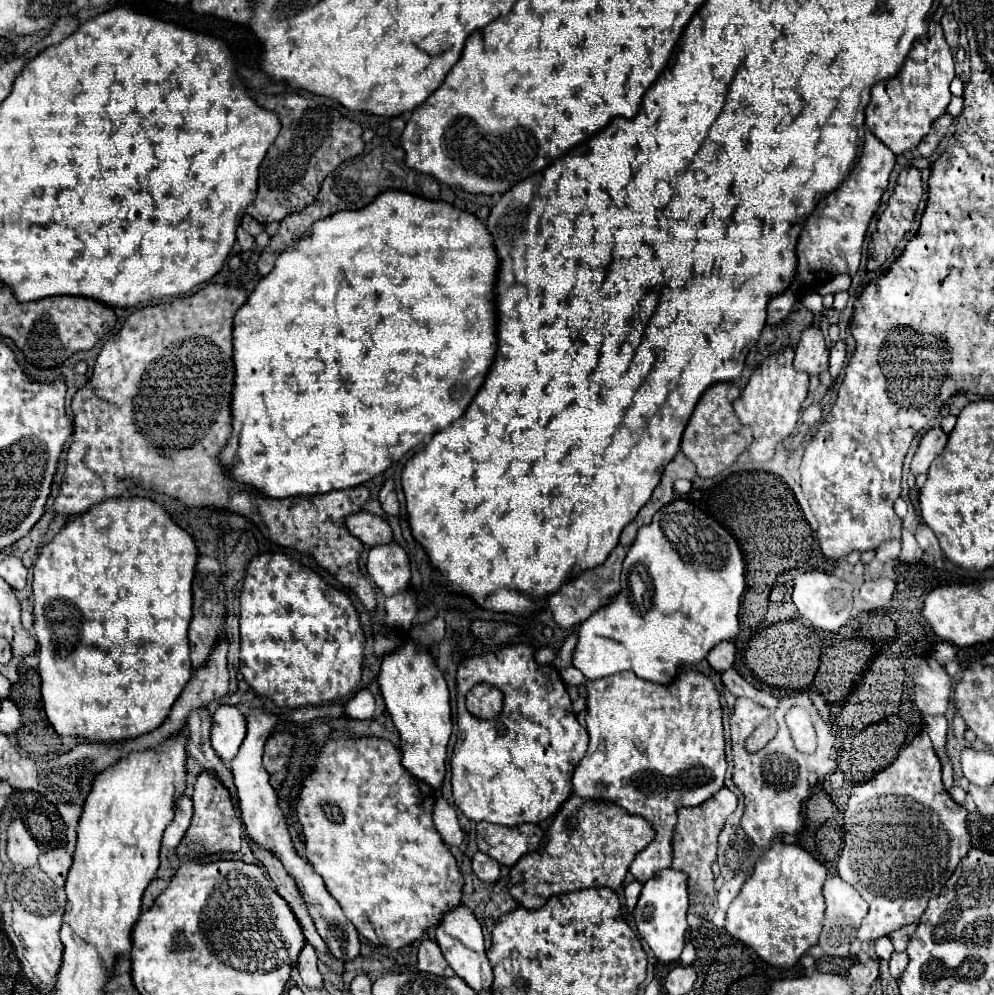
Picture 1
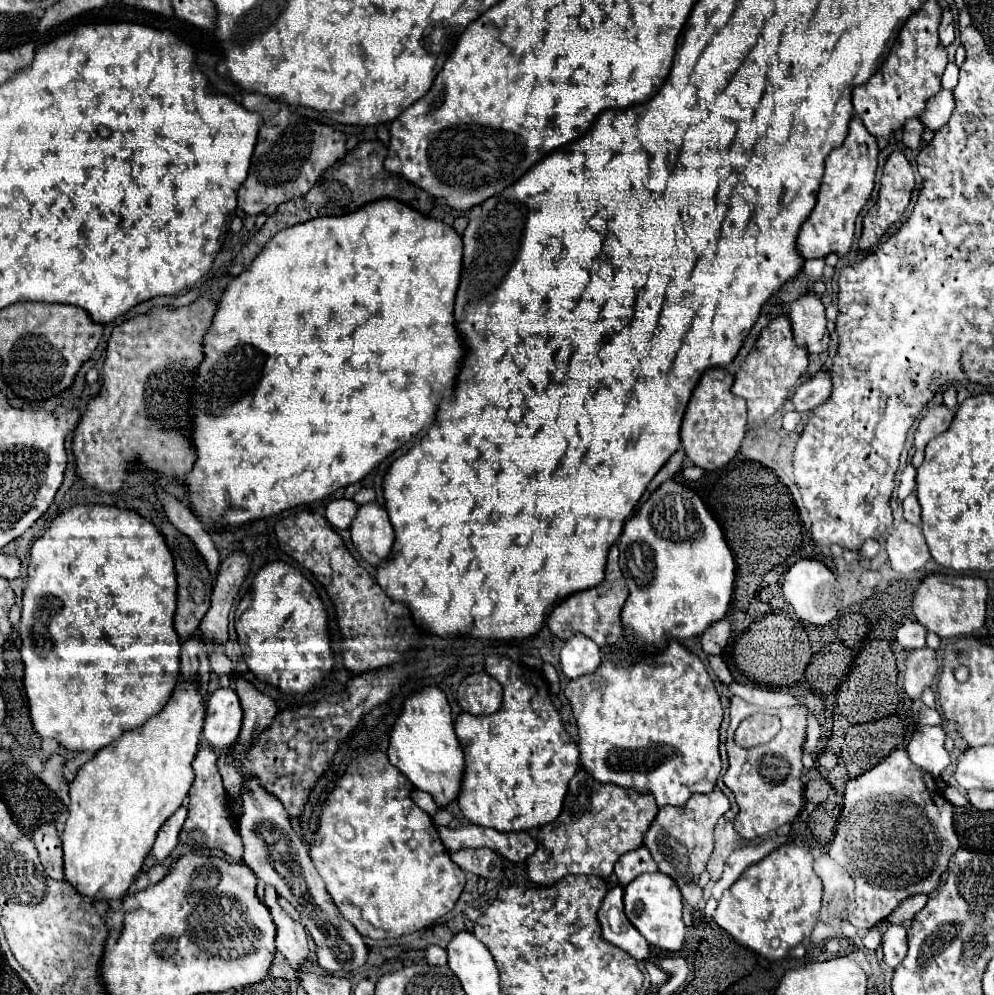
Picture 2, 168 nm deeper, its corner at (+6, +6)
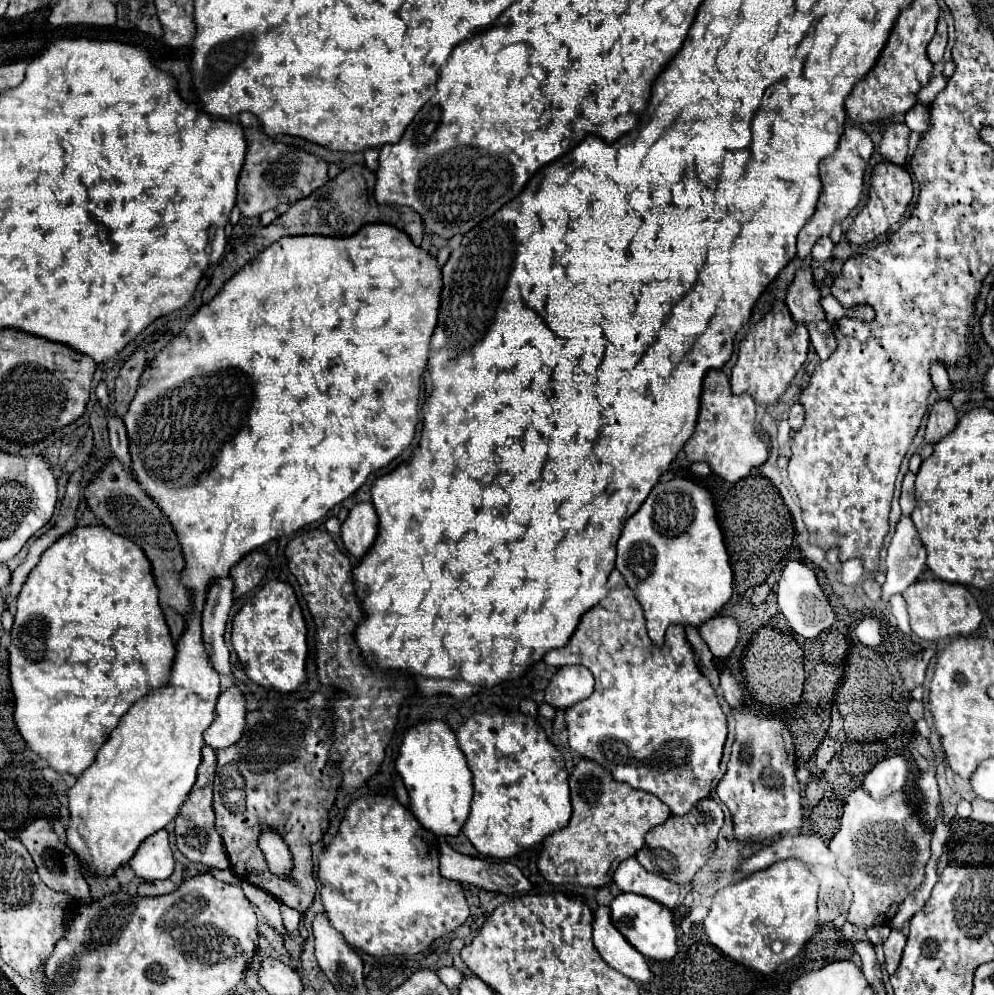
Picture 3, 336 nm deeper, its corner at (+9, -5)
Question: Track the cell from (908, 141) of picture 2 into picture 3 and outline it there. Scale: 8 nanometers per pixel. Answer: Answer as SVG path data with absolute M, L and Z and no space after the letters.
M887 124L881 140L881 156L885 156L893 164L905 164L907 160L907 140L909 128L905 124Z

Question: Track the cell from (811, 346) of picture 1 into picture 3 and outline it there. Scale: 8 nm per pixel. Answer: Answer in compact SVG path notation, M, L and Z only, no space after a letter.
M801 268L795 274L793 284L787 290L785 304L797 324L821 322L825 320L825 312L821 308L821 294L813 284L813 274L809 268Z

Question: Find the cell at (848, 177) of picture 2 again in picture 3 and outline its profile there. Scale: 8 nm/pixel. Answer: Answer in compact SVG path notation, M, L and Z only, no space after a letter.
M845 126L845 132L841 136L837 152L831 154L829 158L825 158L819 166L823 190L821 190L815 214L809 218L809 222L803 226L803 230L799 232L799 238L797 238L797 256L801 260L807 260L807 256L811 254L817 240L829 236L833 226L837 222L843 222L857 208L857 204L861 200L861 194L863 194L865 168L867 168L867 162L869 162L871 154L873 154L871 138L859 126Z

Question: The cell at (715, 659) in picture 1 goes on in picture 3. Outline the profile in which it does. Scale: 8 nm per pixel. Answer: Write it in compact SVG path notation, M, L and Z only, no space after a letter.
M717 616L699 628L701 638L715 658L725 658L733 652L739 638L739 624L729 616Z

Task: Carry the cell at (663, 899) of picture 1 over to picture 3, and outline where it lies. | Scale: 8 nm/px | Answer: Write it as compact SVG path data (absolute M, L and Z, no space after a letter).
M621 892L611 904L611 918L615 928L629 940L631 946L635 946L645 958L653 960L673 960L679 952L677 946L677 930L675 930L675 920L673 912L669 908L663 908L663 904L655 904L651 898L643 898L639 894L629 894Z

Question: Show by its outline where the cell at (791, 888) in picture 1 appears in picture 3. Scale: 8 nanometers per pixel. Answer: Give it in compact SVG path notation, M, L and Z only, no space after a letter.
M781 860L717 892L703 928L711 944L735 962L761 974L773 974L779 964L797 956L815 934L817 892L819 882L801 860Z

